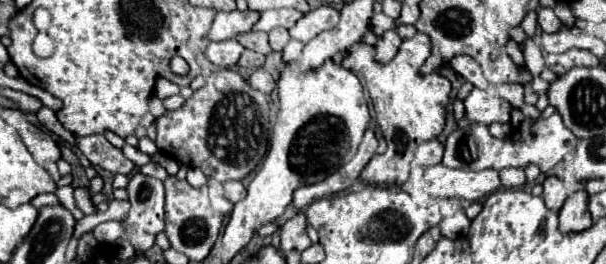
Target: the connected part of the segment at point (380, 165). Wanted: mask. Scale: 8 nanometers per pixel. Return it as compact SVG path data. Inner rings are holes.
M417 32L413 38L403 40L397 56L389 64L375 62L373 46L361 42L351 46L351 54L341 62L345 68L365 78L377 114L377 122L387 140L387 150L383 154L375 154L359 176L359 180L367 186L377 186L377 184L403 186L409 180L409 164L413 160L415 148L425 140L437 138L445 128L451 82L437 72L429 76L417 76L417 70L427 60L429 52L431 52L429 36Z

